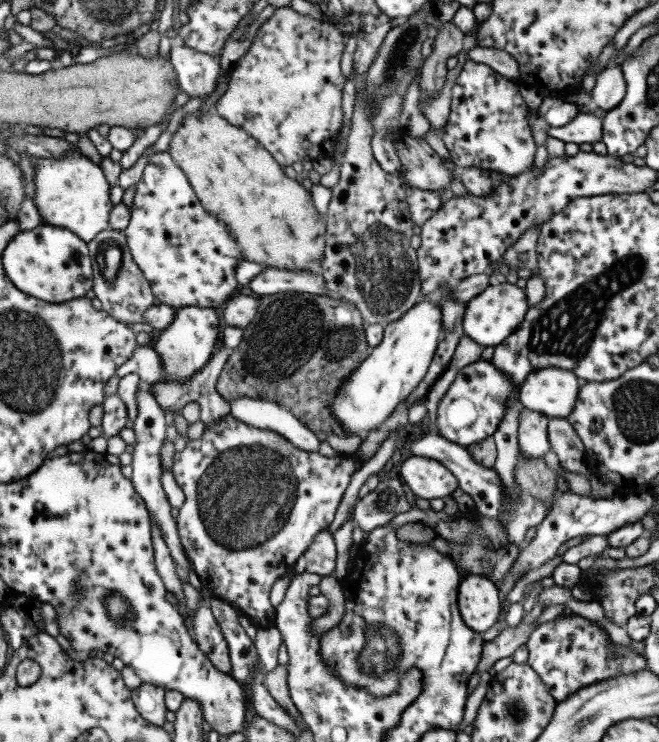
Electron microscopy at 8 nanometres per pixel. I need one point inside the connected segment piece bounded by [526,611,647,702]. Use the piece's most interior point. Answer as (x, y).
(570, 652)

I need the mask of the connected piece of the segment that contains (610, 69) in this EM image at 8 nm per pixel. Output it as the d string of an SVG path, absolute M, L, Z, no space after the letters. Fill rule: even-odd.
M607 66L597 76L597 83L590 93L592 108L610 110L622 102L626 92L626 81L619 66Z

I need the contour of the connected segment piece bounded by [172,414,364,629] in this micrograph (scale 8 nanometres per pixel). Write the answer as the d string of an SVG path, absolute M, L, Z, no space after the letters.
M231 414L222 418L218 423L210 425L210 427L206 425L200 440L189 440L187 446L181 452L176 452L173 459L172 472L175 481L185 495L184 505L178 510L179 514L175 521L177 522L179 539L184 547L189 564L199 576L200 588L206 589L212 596L231 603L243 612L244 616L247 616L257 628L272 627L275 623L275 608L272 607L269 599L272 585L278 578L284 577L295 568L296 561L309 549L317 534L326 530L334 520L336 512L342 503L345 490L352 480L352 475L363 465L363 460L354 455L326 457L318 453L318 451L310 453L292 445L292 443L286 441L286 438L274 431L256 429L238 420L238 418L234 418Z

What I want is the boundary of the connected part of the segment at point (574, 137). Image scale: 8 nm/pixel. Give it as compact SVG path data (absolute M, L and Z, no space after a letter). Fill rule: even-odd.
M584 110L578 113L568 124L564 126L551 126L547 130L547 136L559 138L565 143L574 142L574 144L594 144L602 140L603 124L600 118L593 115L592 110Z

